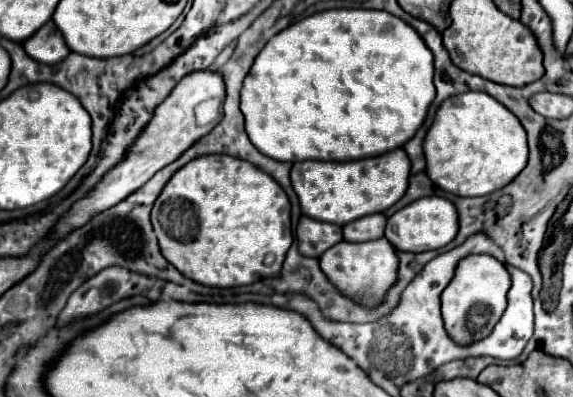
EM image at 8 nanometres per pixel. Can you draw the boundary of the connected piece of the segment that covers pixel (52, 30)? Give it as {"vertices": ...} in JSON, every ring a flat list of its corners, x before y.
{"vertices":[[48,21,30,39,26,39,24,49,34,61,44,63,44,65,54,65,54,63,62,61,64,57,68,57,68,53,70,53,60,31,56,29,54,21]]}

